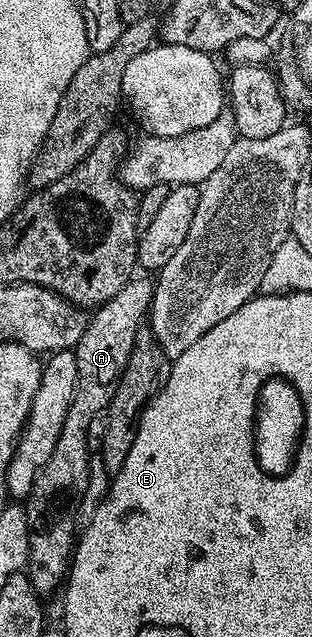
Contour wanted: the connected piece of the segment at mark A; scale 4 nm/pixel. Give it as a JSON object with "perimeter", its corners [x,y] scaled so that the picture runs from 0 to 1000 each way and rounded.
{"perimeter":[[[452,430],[433,432],[394,452],[372,455],[359,468],[298,485],[276,505],[269,531],[256,531],[250,542],[231,548],[250,589],[231,637],[218,637],[205,675],[192,675],[192,688],[179,688],[179,706],[167,706],[167,719],[154,719],[154,725],[128,738],[77,791],[96,834],[96,862],[80,896],[125,937],[147,939],[183,931],[224,896],[244,837],[256,829],[250,796],[285,757],[295,710],[282,703],[282,669],[292,667],[295,656],[337,648],[372,619],[378,597],[397,587],[410,562],[429,548],[436,524],[462,513],[462,504],[481,495],[494,449],[497,441],[484,435],[478,440]]]}

